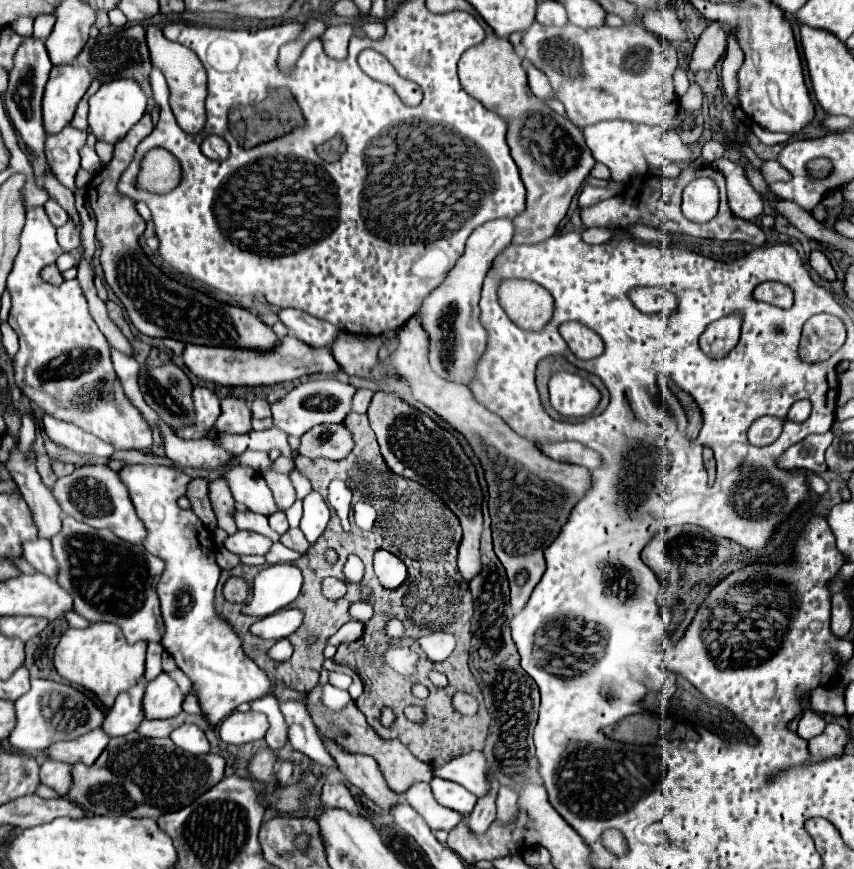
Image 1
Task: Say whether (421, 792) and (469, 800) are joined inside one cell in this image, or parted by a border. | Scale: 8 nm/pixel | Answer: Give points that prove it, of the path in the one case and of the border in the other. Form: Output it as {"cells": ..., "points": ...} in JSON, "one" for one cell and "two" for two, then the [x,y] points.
{"cells":"two","points":[[430,783],[435,800],[437,800],[439,804],[442,804],[447,808],[452,808],[453,810],[456,810],[457,812],[460,812],[463,815]]}

